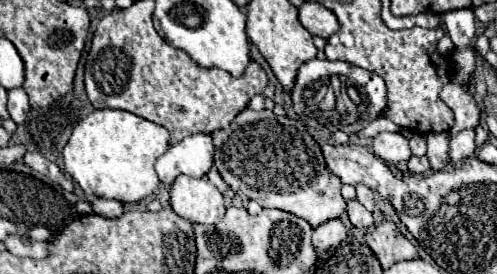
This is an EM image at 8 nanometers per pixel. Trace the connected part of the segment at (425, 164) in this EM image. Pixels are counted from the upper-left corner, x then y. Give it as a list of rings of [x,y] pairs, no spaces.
[[[424,155],[424,157],[410,157],[410,159],[408,159],[408,169],[410,169],[412,173],[426,173],[426,171],[430,171],[432,167],[430,167],[428,157]]]

